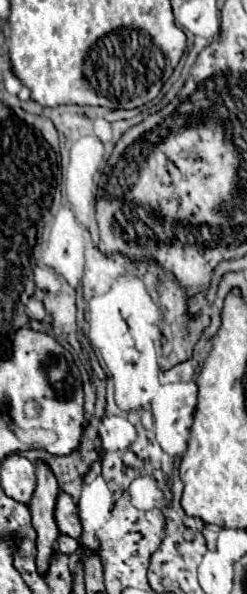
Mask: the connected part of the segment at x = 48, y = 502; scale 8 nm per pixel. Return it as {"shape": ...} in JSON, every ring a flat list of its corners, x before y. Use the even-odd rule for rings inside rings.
{"shape":[[36,463,36,477,38,477,38,485,30,501,30,513,32,513,32,527,38,535,36,537,36,549,38,549,36,567,40,575,46,575,50,567,50,559,56,553,56,539,60,535,56,519,54,519,54,507,56,507,60,489,48,465]]}

